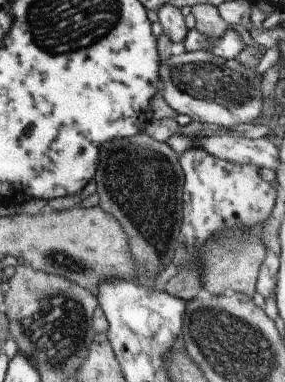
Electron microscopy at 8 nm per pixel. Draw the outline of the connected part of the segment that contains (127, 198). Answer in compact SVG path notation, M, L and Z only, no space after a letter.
M137 132L131 137L120 137L102 145L100 160L94 175L99 207L112 215L124 229L128 237L128 251L136 266L134 279L140 286L163 292L166 269L174 258L182 241L182 197L184 194L184 171L175 153L166 143L155 141L145 132Z

